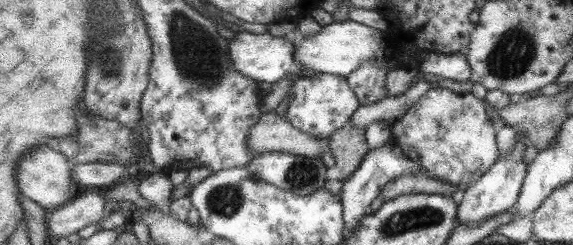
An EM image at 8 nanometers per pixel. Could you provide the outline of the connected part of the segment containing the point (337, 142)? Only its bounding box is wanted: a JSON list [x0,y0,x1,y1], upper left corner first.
[328,122,368,182]

